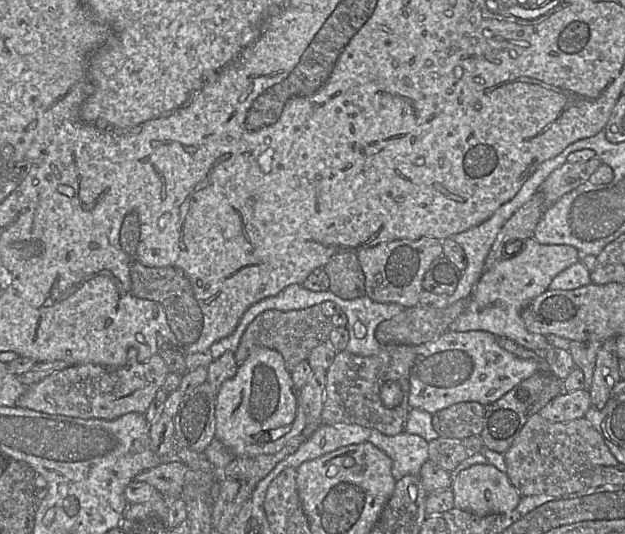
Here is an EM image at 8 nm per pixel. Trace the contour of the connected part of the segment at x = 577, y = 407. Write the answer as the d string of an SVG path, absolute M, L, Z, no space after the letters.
M589 389L563 392L549 401L539 412L551 422L567 422L585 417L592 406Z

